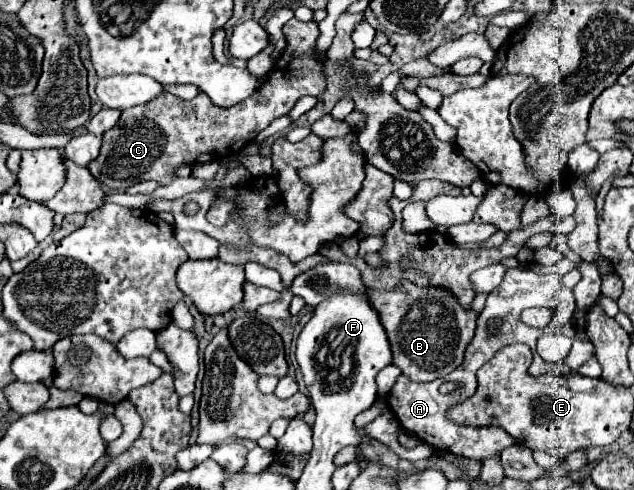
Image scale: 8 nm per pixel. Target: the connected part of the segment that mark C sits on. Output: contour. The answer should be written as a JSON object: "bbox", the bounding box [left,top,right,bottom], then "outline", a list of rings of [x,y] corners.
{"bbox":[88,18,326,190],"outline":[[[292,18],[284,24],[282,34],[286,38],[286,48],[256,94],[244,100],[244,106],[214,106],[204,92],[190,102],[164,92],[152,102],[128,108],[122,112],[120,122],[104,134],[100,154],[88,166],[92,176],[110,190],[124,190],[148,180],[166,186],[176,180],[178,166],[220,160],[226,156],[226,150],[228,156],[236,156],[256,138],[256,134],[260,134],[276,118],[288,114],[298,98],[320,96],[320,92],[326,90],[326,62],[316,50],[316,40],[320,36],[318,24]]]}

